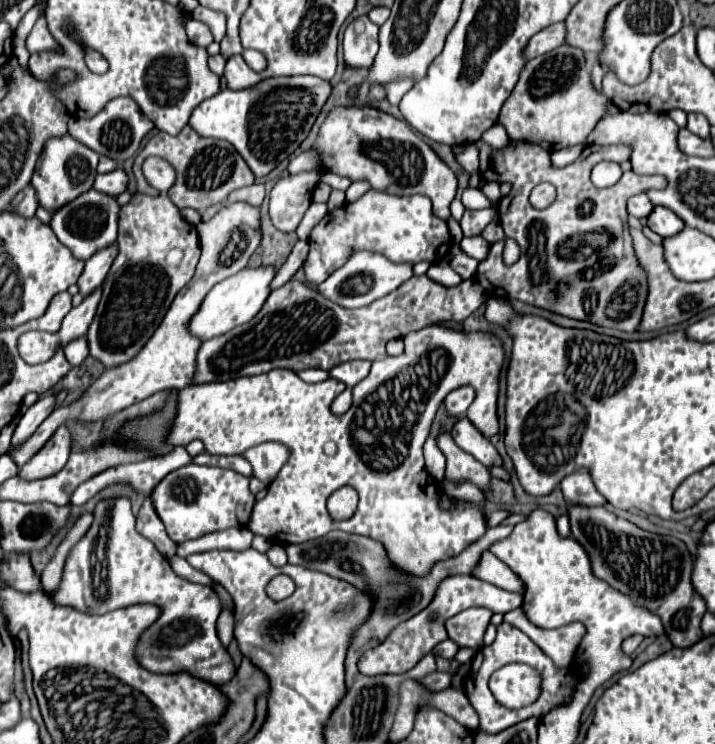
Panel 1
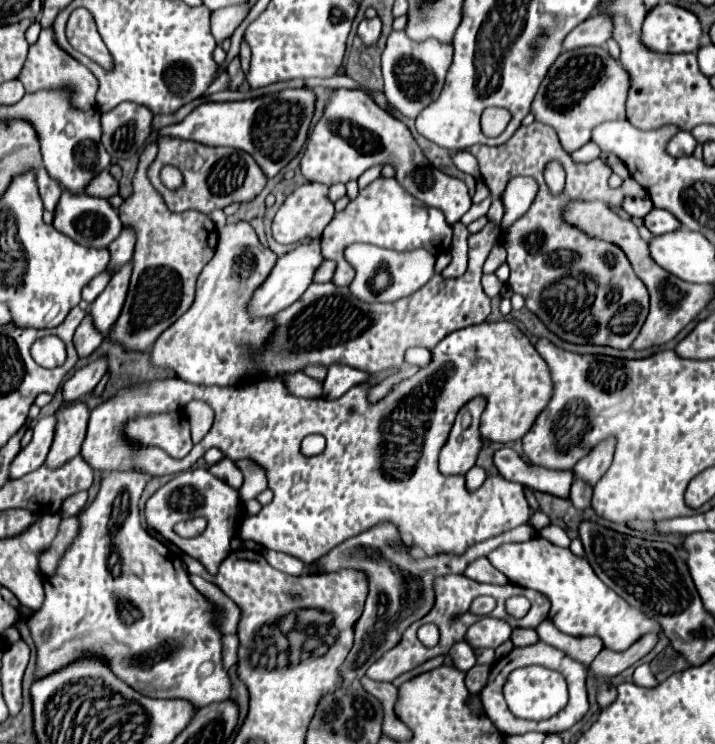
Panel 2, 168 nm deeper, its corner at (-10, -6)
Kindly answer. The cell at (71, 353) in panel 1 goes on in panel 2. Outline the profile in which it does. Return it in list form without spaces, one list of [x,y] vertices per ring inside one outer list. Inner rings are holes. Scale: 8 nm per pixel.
[[[86,316],[86,320],[78,326],[78,330],[74,334],[74,346],[76,346],[78,358],[88,358],[100,346],[102,340],[104,340],[104,336],[100,332],[96,332],[96,328],[92,326],[92,322]]]

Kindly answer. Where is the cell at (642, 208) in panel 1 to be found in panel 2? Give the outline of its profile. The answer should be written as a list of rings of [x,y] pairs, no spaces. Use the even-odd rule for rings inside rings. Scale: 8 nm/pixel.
[[[628,198],[628,200],[624,200],[622,208],[624,208],[624,212],[628,212],[630,216],[644,218],[644,216],[654,208],[654,204],[652,204],[650,198],[644,198],[644,200],[632,200],[632,198]]]

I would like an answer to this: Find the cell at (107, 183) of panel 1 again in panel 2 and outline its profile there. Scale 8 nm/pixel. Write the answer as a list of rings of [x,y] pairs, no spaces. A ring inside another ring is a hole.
[[[106,170],[102,176],[96,176],[96,180],[92,180],[92,184],[86,188],[86,192],[90,196],[100,196],[100,198],[112,198],[118,194],[118,182],[110,176],[110,172]]]

